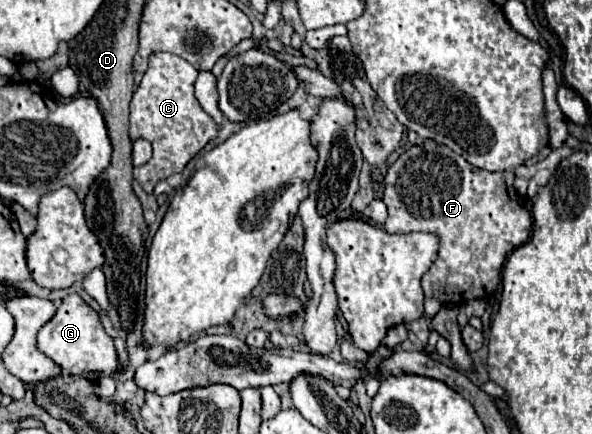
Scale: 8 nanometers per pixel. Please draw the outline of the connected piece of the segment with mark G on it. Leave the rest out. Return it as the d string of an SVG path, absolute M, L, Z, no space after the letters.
M68 295L56 315L38 331L38 349L60 367L62 375L78 375L96 383L98 377L112 377L118 371L114 339L104 331L98 313L80 295Z

